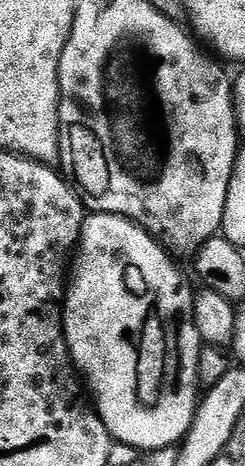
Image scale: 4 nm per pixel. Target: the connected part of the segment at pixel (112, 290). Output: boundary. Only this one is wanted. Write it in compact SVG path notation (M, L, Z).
M91 213L84 216L83 230L79 233L79 243L73 254L73 264L69 269L69 284L65 289L63 303L63 333L67 336L67 346L71 352L71 359L86 388L89 390L93 408L99 414L105 427L116 442L128 445L131 449L169 449L178 446L189 431L195 418L195 407L201 400L201 386L199 383L199 350L201 342L199 332L195 326L193 307L195 293L189 282L183 278L183 273L174 265L166 249L155 238L150 237L140 225L128 221L126 217L118 217L112 213Z

